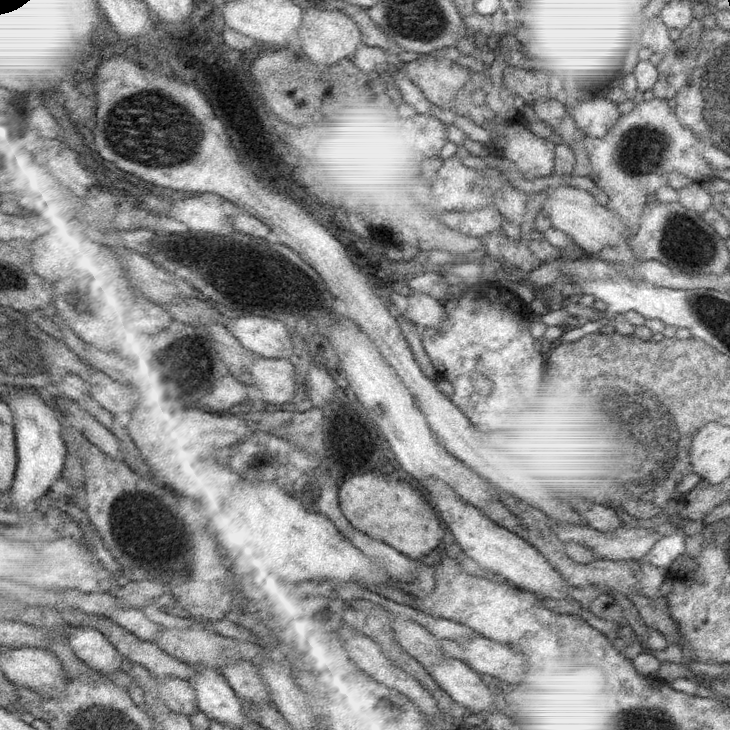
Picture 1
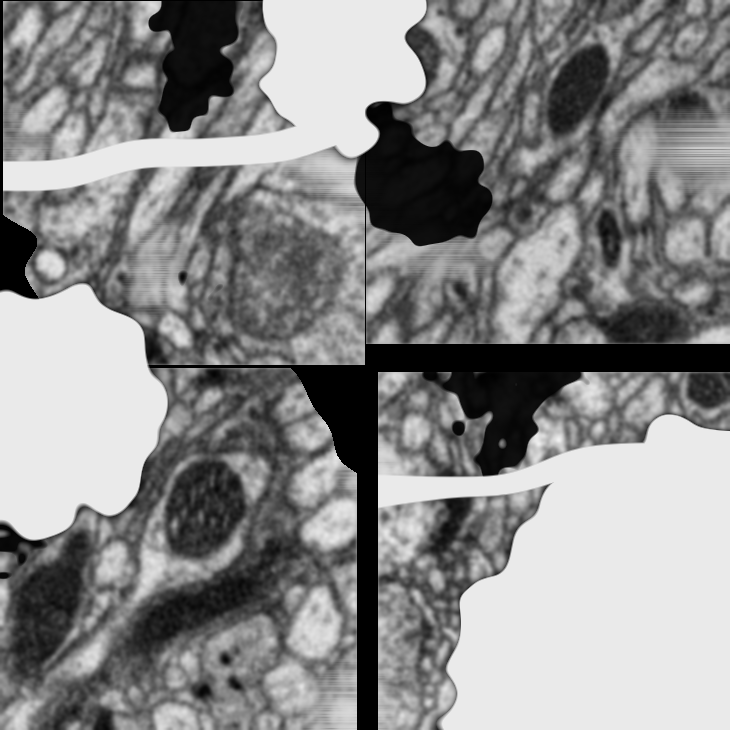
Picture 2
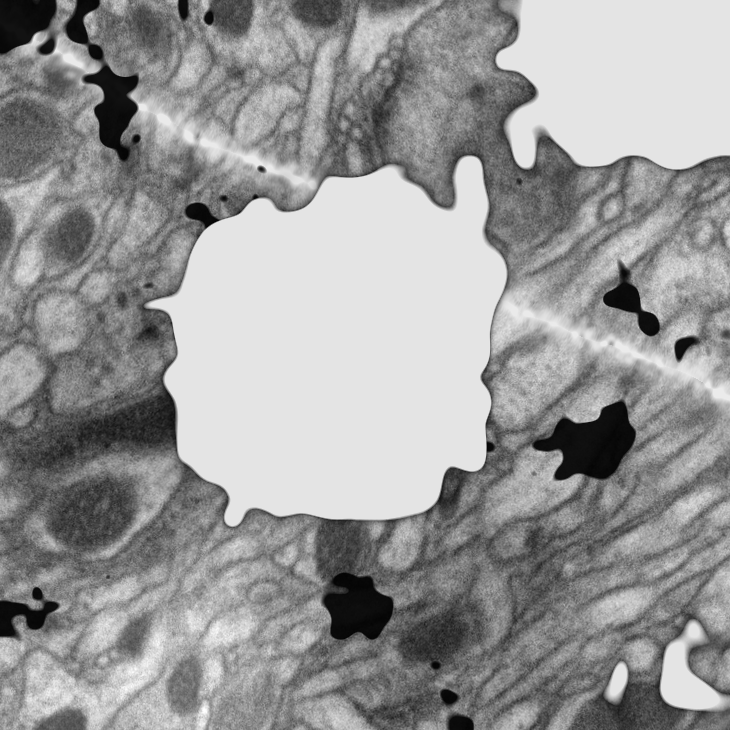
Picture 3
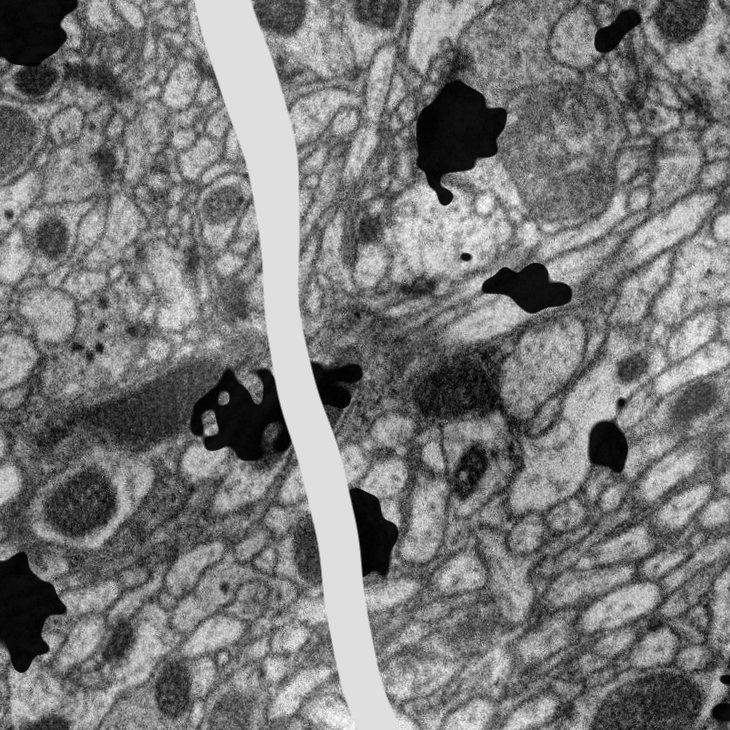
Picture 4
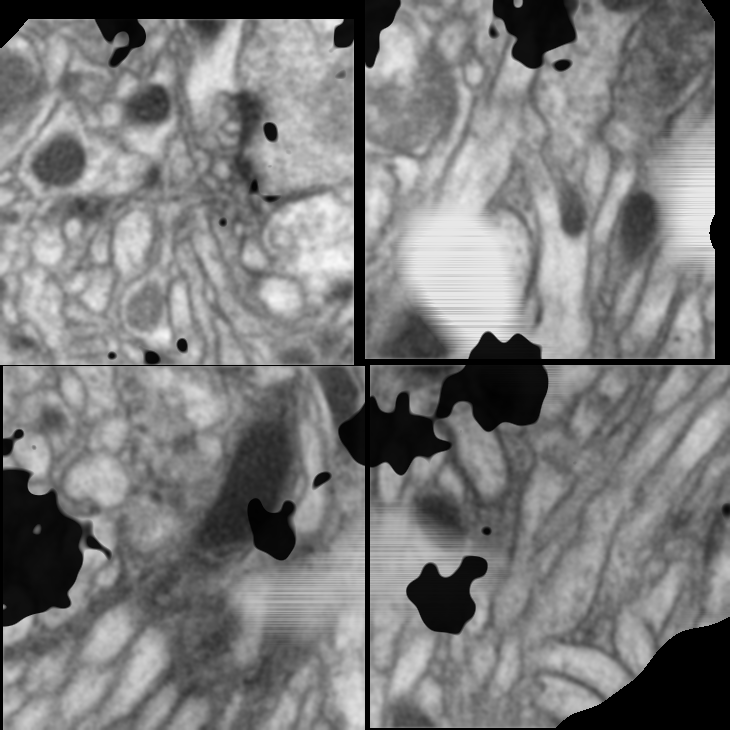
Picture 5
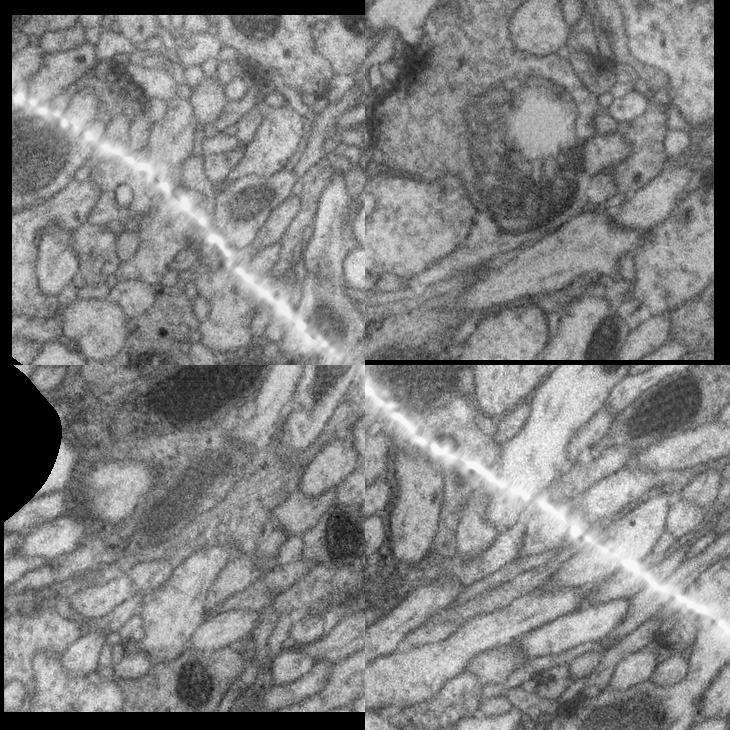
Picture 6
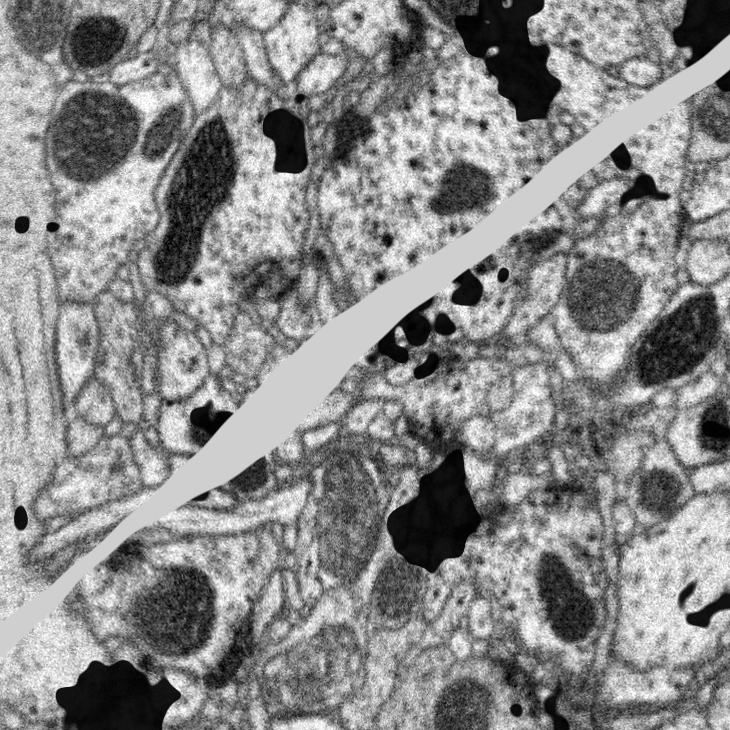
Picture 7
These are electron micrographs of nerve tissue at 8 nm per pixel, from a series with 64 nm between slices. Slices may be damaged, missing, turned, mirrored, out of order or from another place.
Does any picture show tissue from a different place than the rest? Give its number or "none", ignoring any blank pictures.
7

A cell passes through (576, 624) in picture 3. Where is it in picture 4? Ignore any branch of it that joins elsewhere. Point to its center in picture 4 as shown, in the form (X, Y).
(640, 599)

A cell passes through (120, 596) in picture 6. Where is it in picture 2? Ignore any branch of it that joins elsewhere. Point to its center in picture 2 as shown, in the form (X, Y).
(179, 416)

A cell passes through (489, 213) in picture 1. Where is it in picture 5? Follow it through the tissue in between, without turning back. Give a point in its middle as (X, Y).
(182, 319)

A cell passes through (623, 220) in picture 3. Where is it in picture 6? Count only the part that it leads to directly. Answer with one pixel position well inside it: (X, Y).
(647, 132)

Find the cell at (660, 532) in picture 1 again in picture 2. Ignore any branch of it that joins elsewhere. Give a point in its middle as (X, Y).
(175, 293)

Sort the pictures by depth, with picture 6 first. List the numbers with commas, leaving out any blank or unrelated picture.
6, 5, 4, 3, 2, 1

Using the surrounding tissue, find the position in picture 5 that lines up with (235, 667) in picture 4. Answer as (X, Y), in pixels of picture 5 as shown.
(452, 667)

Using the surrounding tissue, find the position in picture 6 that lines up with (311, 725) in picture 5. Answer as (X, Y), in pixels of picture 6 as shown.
(129, 614)

